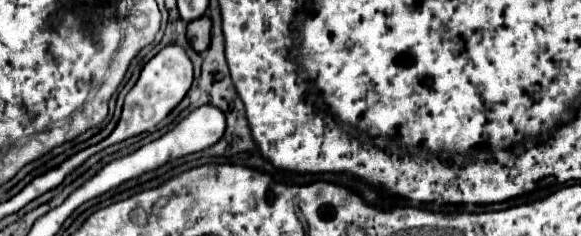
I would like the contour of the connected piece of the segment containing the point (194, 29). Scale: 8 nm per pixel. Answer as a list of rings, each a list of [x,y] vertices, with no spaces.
[[[202,16],[198,20],[192,20],[188,24],[188,32],[186,32],[186,38],[190,42],[190,46],[200,54],[204,52],[208,46],[210,46],[210,28],[212,28],[212,22],[208,16]]]

